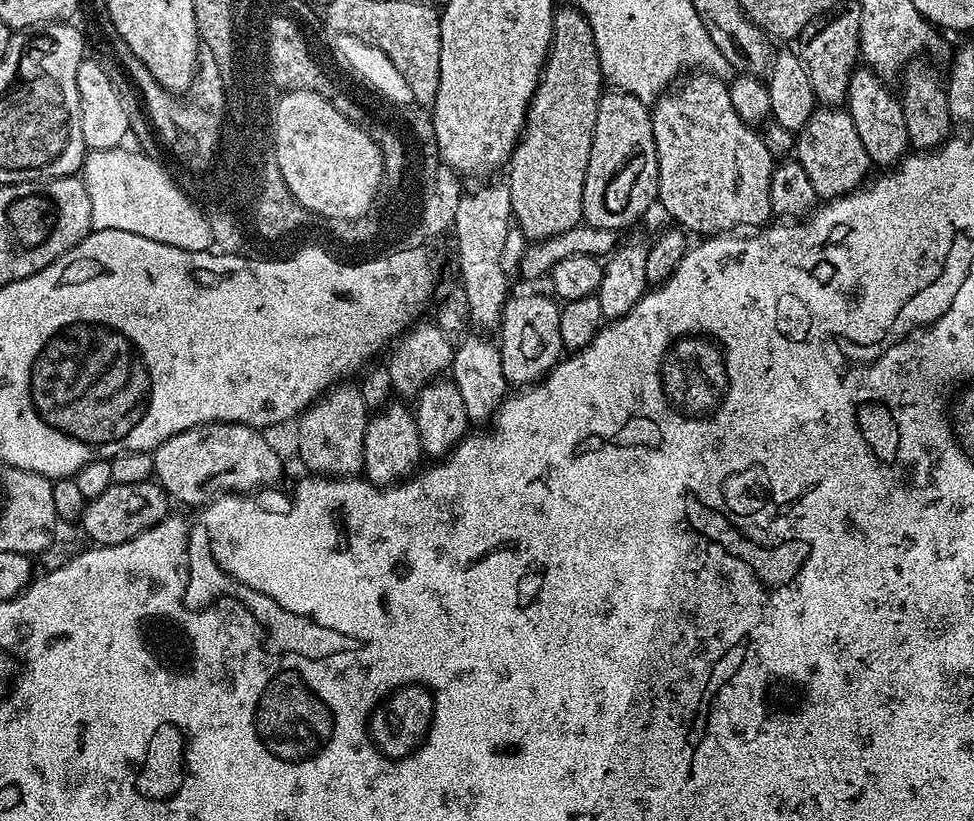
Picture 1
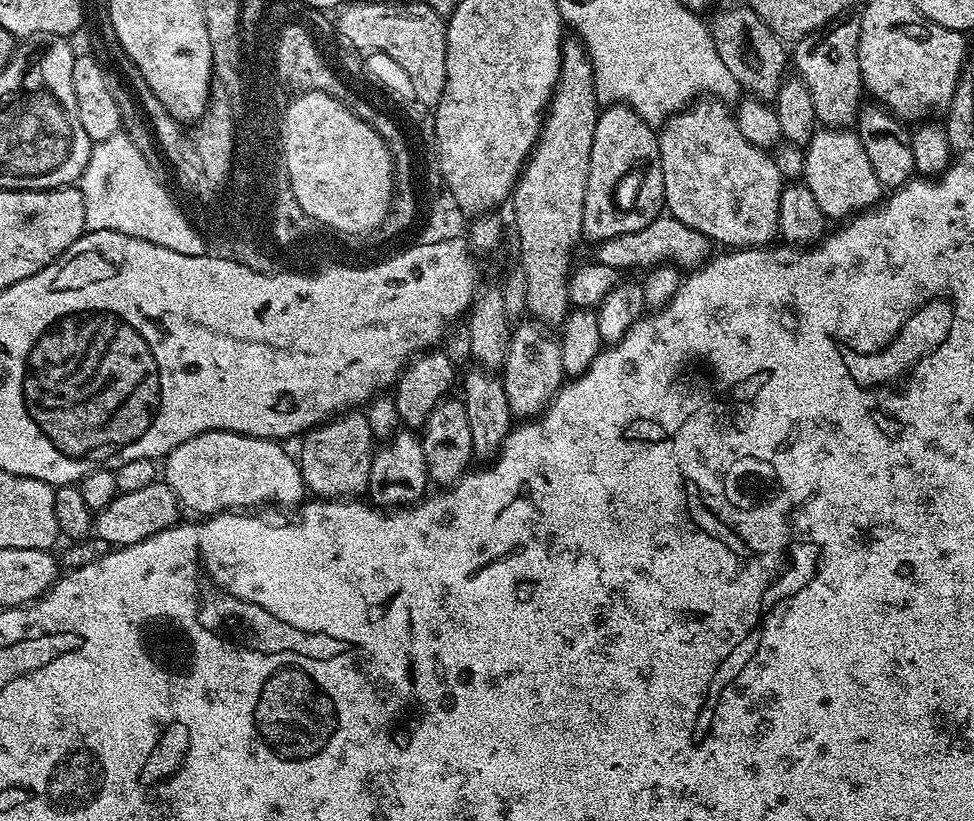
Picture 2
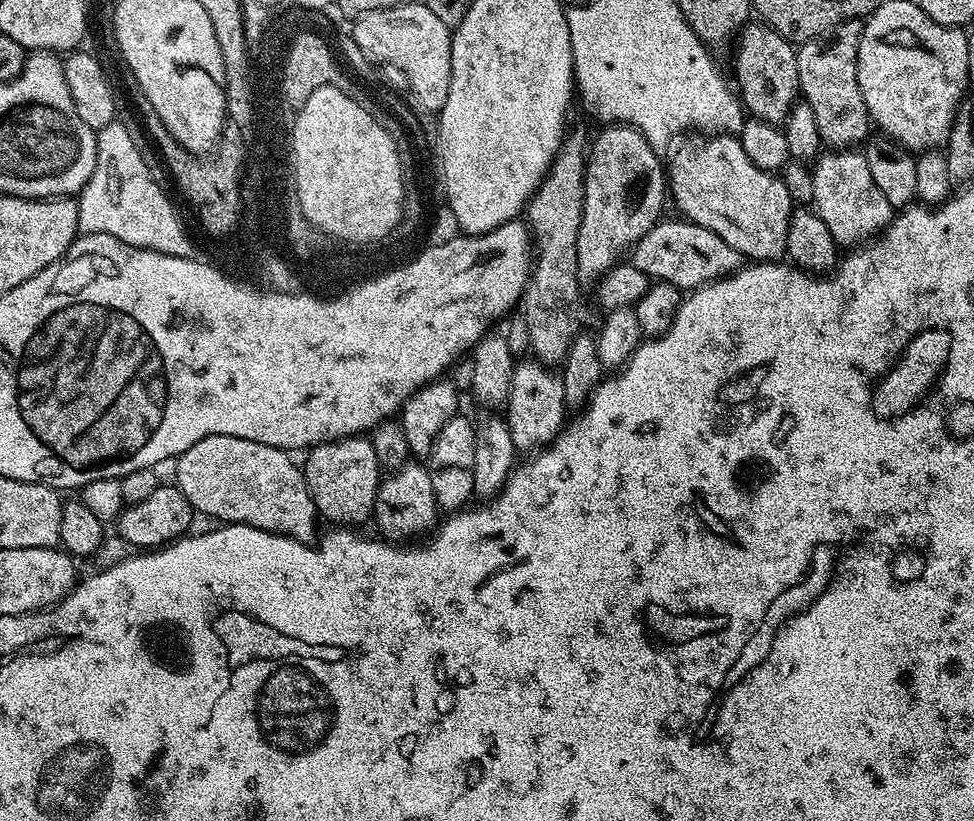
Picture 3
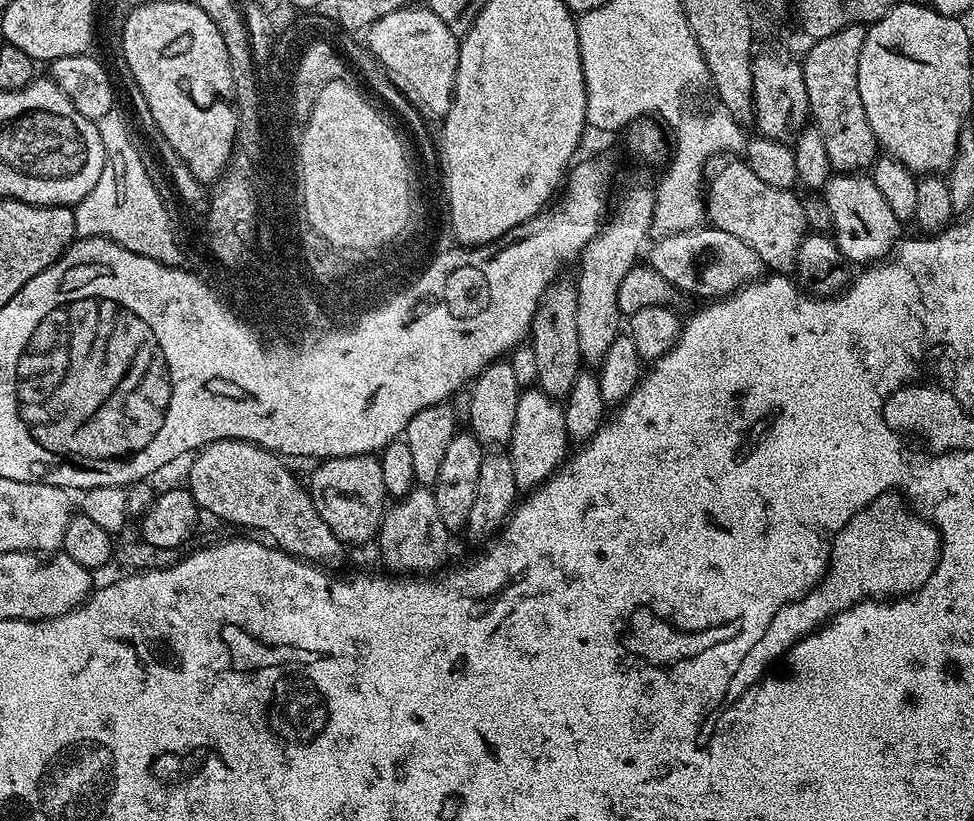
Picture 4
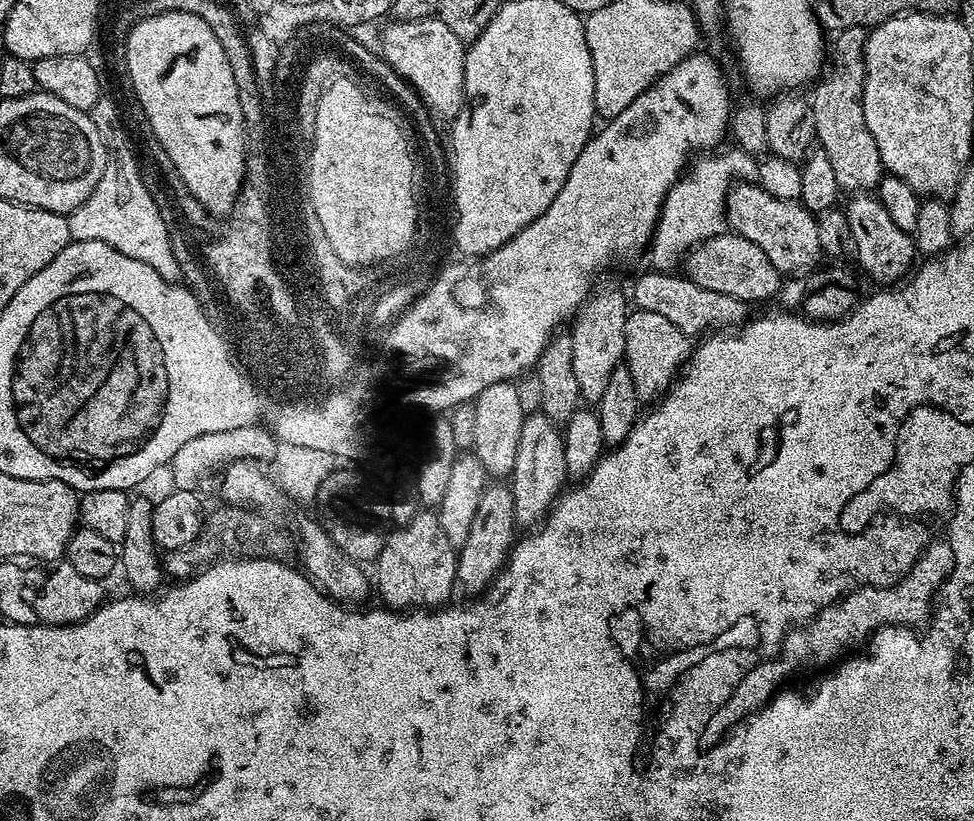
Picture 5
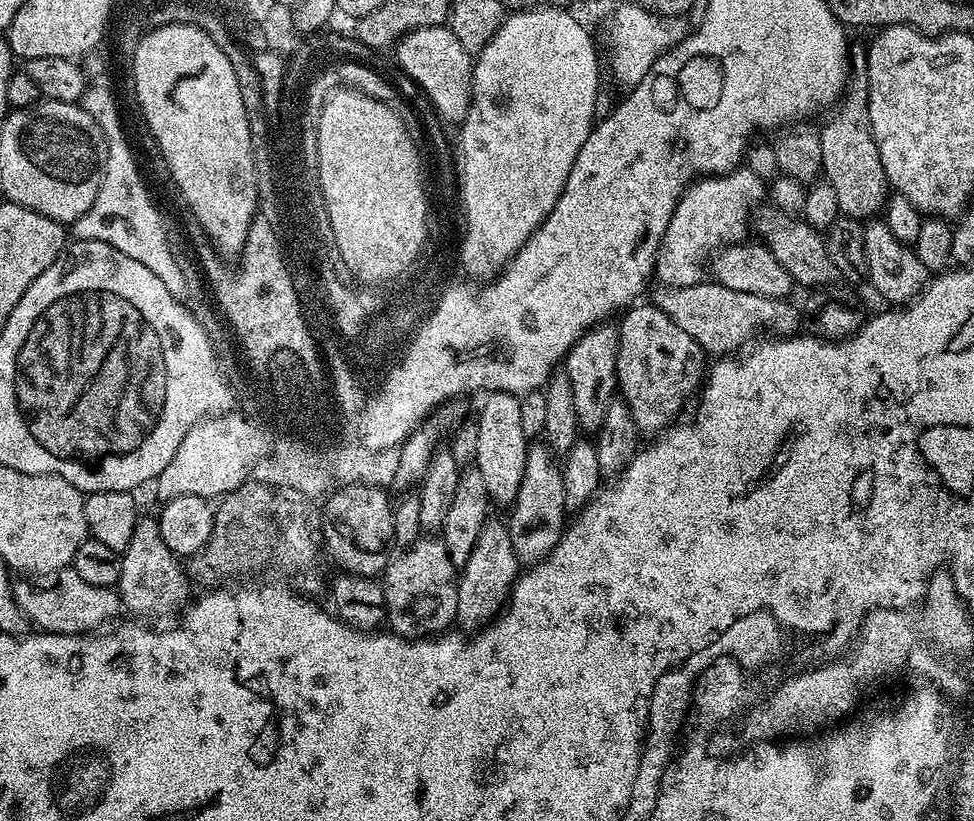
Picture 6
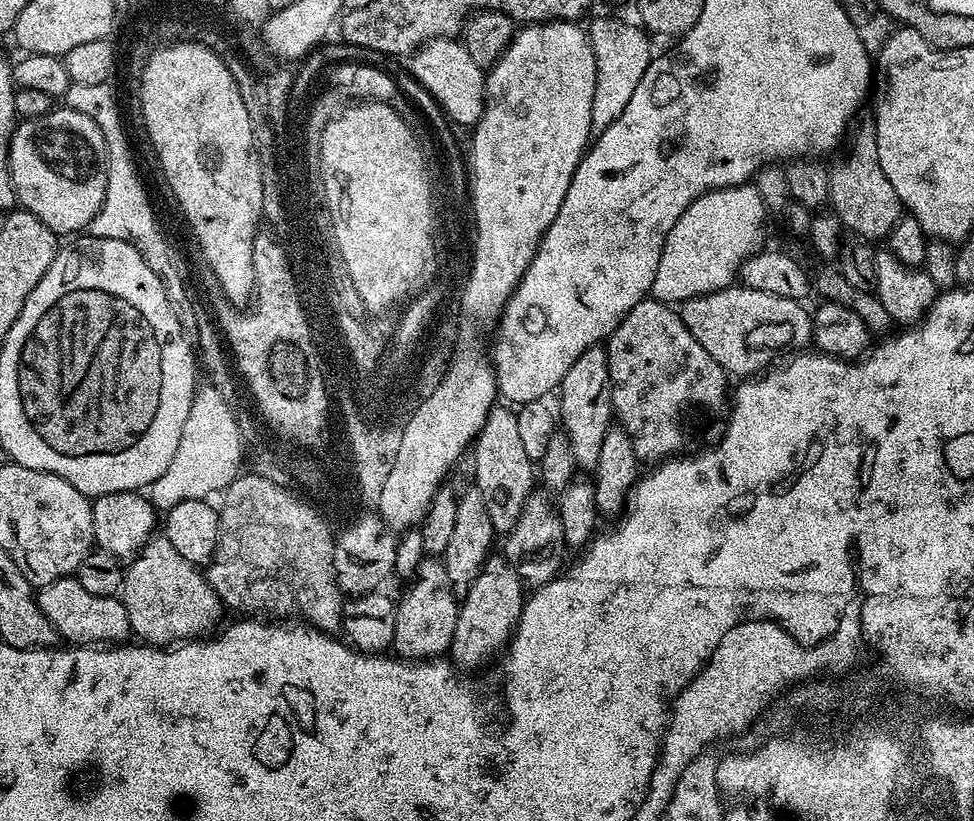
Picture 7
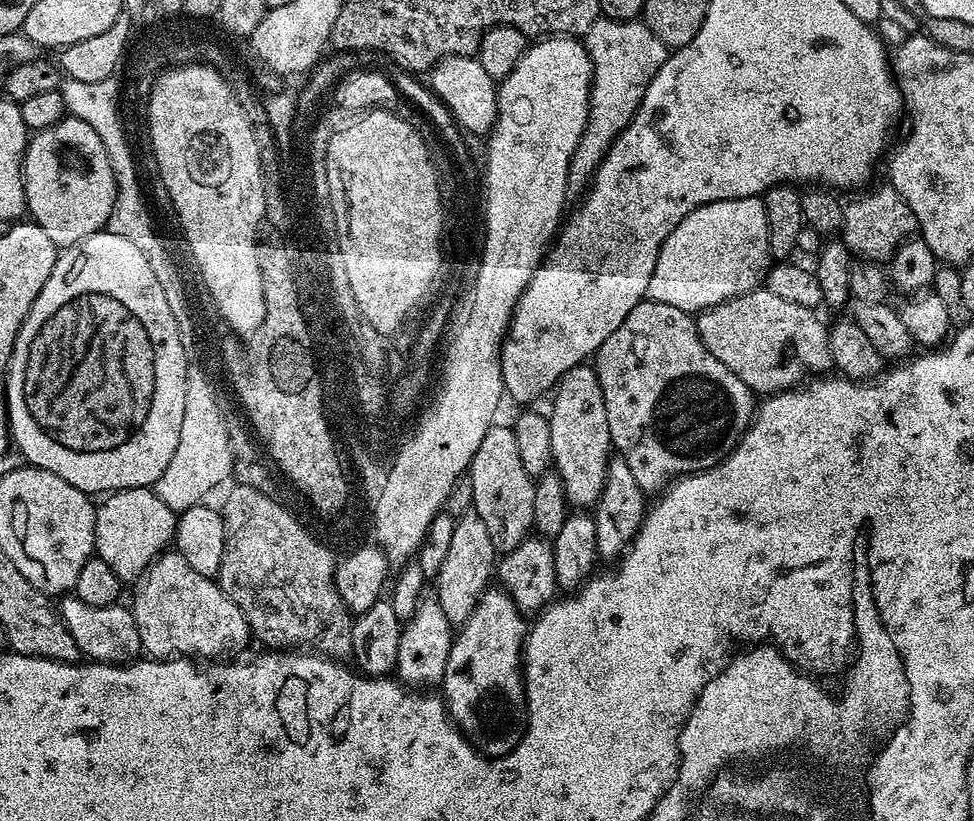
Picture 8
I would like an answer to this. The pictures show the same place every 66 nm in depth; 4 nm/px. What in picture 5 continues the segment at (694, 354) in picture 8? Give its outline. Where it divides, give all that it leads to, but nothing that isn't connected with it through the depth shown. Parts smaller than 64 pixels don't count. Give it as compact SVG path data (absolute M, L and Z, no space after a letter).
M633 311L626 322L626 346L623 363L634 378L634 390L642 402L656 402L676 383L678 373L692 355L693 341L674 322L657 312Z

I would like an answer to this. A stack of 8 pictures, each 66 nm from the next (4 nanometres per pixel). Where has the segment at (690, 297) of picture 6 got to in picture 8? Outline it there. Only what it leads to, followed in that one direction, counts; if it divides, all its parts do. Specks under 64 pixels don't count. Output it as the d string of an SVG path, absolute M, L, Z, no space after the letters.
M761 286L713 308L705 308L695 317L695 322L702 346L722 366L738 374L753 393L775 394L795 389L810 374L824 374L832 368L828 328L816 315L813 309L785 302Z

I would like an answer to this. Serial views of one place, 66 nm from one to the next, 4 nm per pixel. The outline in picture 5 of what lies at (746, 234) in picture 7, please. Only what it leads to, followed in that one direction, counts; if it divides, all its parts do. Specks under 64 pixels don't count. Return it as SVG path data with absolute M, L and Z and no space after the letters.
M735 146L729 148L729 152L720 150L715 154L708 154L703 158L697 159L700 161L696 165L693 163L681 175L680 179L676 181L676 185L666 194L664 205L660 211L660 219L656 221L654 239L650 244L650 253L652 252L651 267L655 271L675 273L679 269L676 267L679 264L681 267L682 261L697 244L715 236L720 236L726 231L726 201L728 199L728 192L732 189L733 184L737 182L755 181L757 179L758 165L757 157L751 156L749 152L744 152Z

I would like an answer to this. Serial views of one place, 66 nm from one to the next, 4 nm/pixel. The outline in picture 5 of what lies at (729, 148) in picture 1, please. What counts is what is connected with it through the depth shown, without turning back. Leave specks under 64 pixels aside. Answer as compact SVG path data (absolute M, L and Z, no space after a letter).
M737 182L728 192L726 201L727 227L737 236L750 238L750 242L754 242L754 246L758 246L766 253L766 258L770 258L774 270L778 270L781 277L784 278L788 278L788 276L808 278L821 267L822 251L818 242L816 219L817 217L813 213L804 209L804 205L800 203L799 199L783 200L776 198L773 194L768 194L766 190L760 188L756 182Z

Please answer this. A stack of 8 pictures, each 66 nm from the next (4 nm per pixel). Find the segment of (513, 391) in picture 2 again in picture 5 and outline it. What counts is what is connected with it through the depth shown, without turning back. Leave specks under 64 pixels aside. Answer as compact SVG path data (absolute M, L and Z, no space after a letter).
M525 415L522 434L518 440L518 458L515 459L514 470L510 477L517 525L539 525L561 495L565 487L564 480L568 479L564 437L561 429L549 416Z

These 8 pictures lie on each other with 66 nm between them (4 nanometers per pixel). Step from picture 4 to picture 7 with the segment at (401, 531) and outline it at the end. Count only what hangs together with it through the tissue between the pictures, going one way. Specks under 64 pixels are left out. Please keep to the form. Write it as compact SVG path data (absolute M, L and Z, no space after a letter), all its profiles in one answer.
M425 558L405 588L408 589L396 600L392 643L395 655L413 662L431 662L443 657L452 646L458 611L458 596L443 563L436 558Z

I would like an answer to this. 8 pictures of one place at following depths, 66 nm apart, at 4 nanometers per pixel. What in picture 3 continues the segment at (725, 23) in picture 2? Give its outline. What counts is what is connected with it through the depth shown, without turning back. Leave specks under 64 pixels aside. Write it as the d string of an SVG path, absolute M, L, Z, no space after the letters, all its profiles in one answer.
M763 22L745 24L738 33L735 48L736 80L734 79L734 84L747 113L769 124L781 125L800 96L797 49L790 41L782 38Z

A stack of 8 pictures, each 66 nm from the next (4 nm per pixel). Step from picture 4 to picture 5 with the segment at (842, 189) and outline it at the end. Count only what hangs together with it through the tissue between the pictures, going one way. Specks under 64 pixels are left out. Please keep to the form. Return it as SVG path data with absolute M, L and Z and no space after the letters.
M856 194L849 200L852 201L843 209L848 220L846 236L850 241L850 248L852 244L856 251L856 260L860 263L861 270L870 279L877 280L877 285L899 285L913 271L918 260L916 244L911 235L894 226L890 214L886 214L886 206L882 206L882 202L875 195Z

